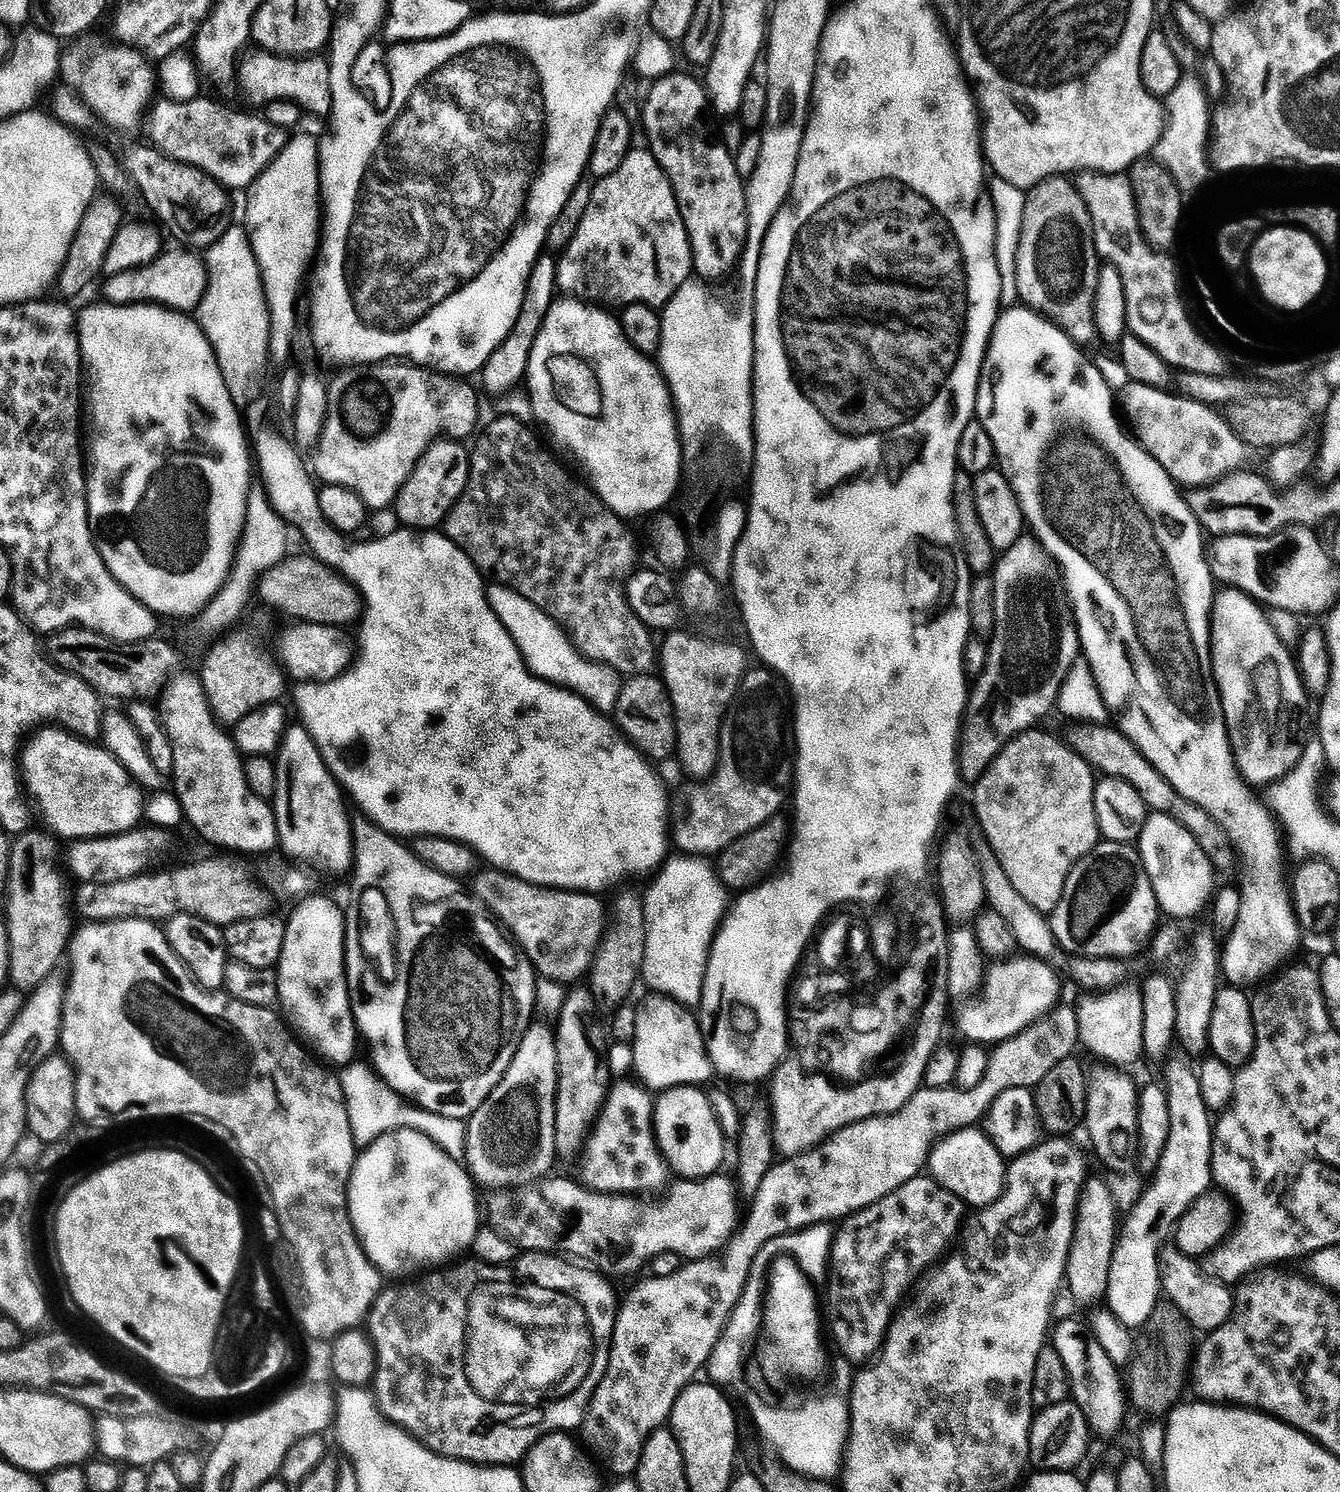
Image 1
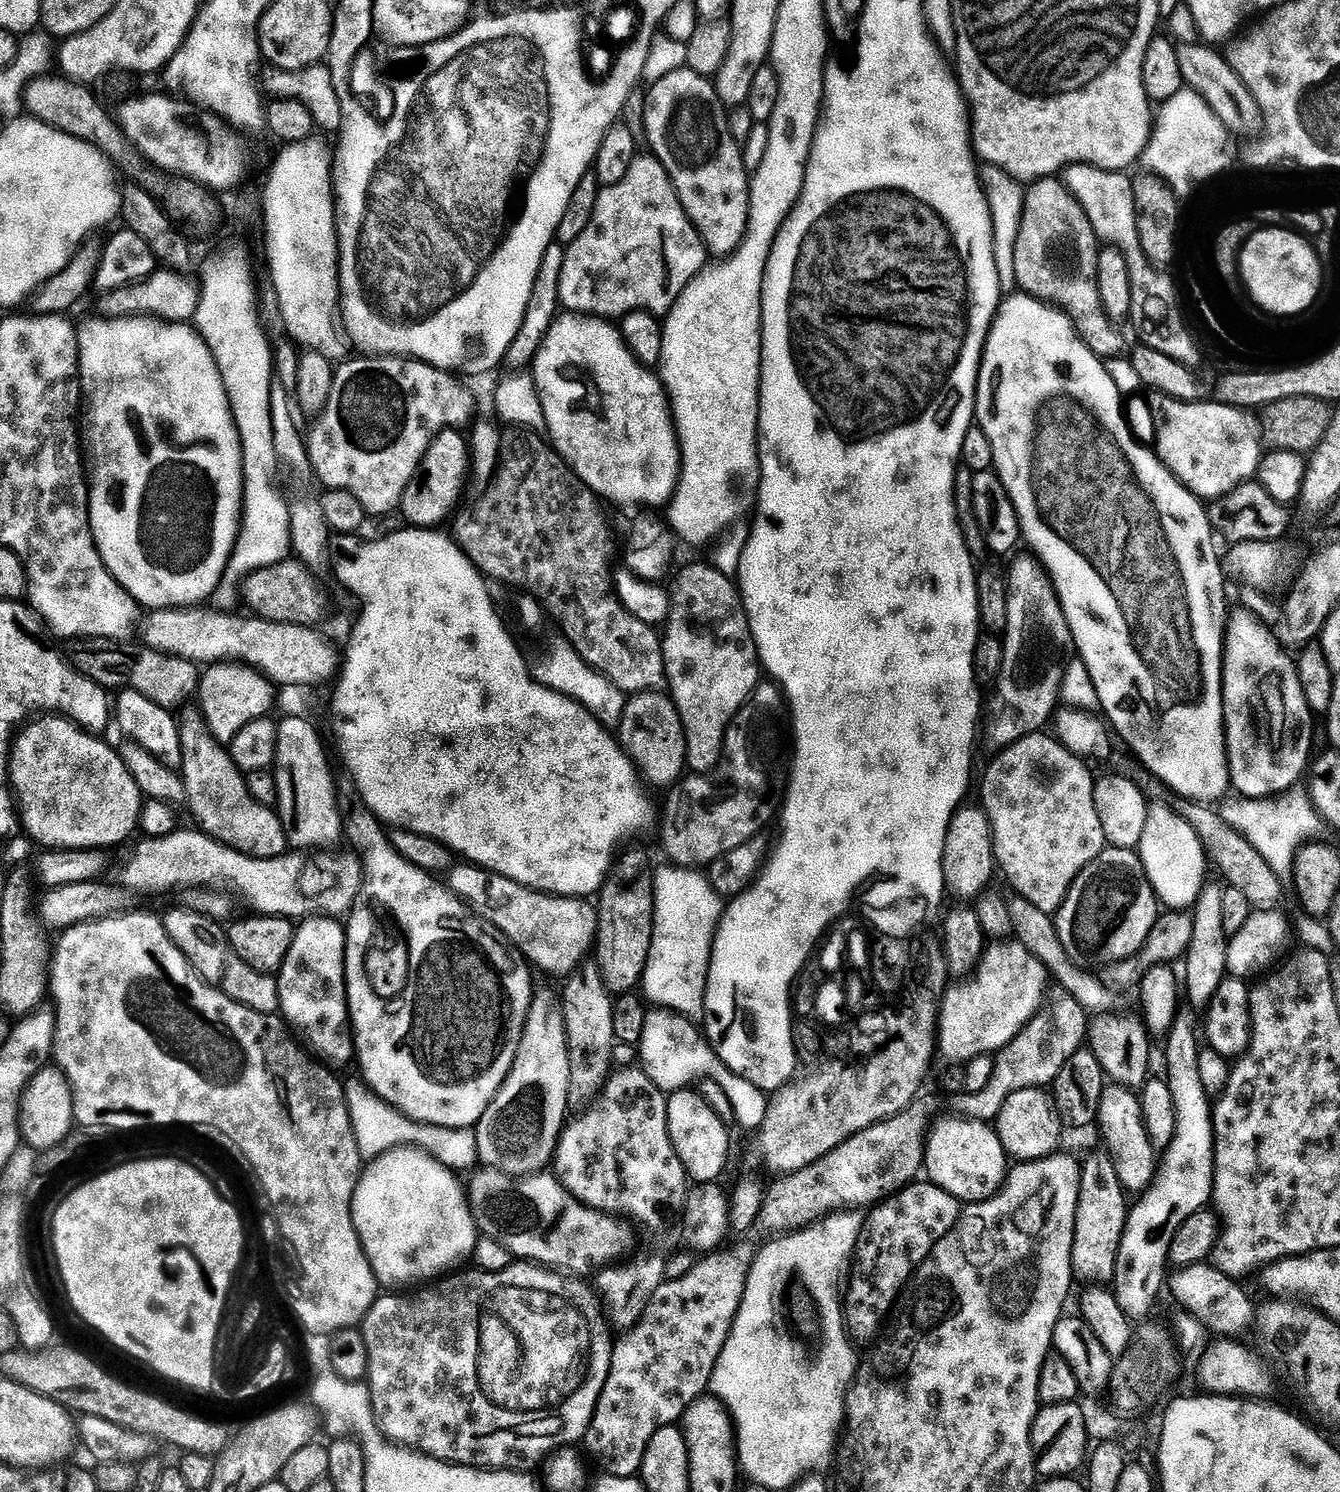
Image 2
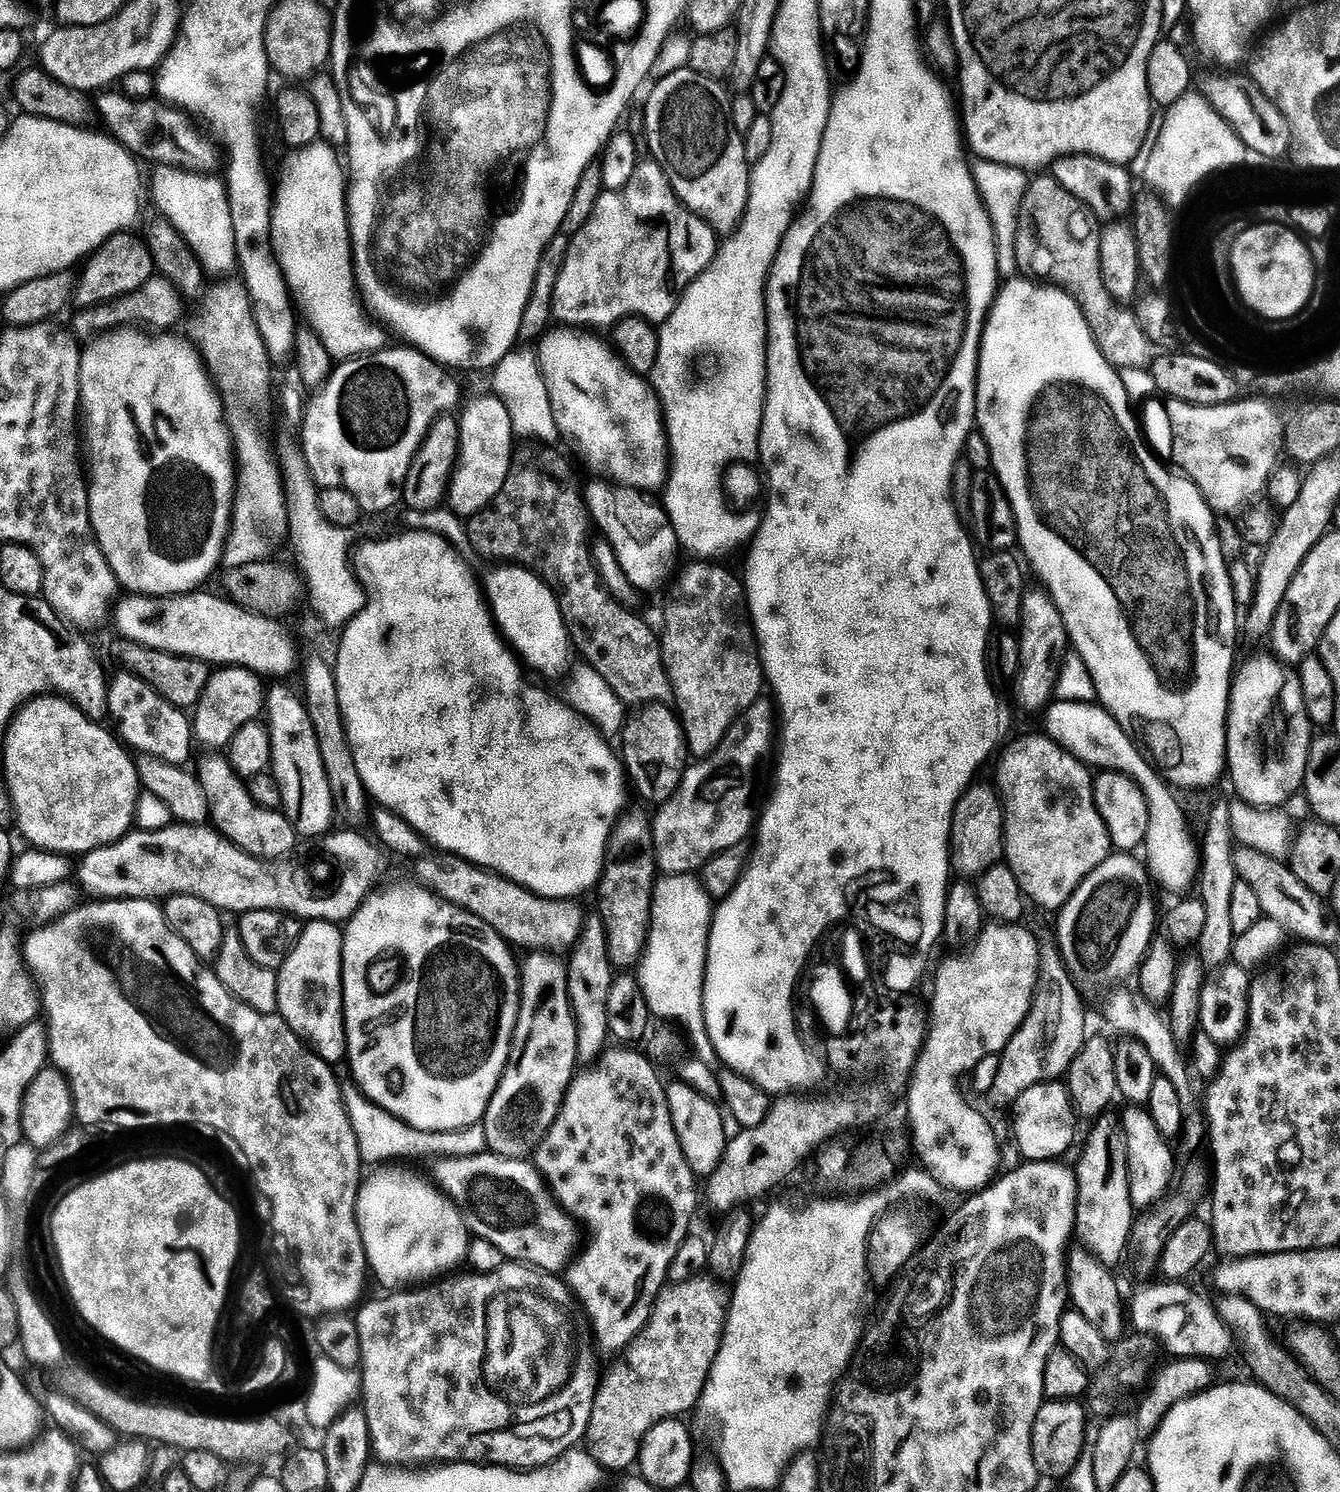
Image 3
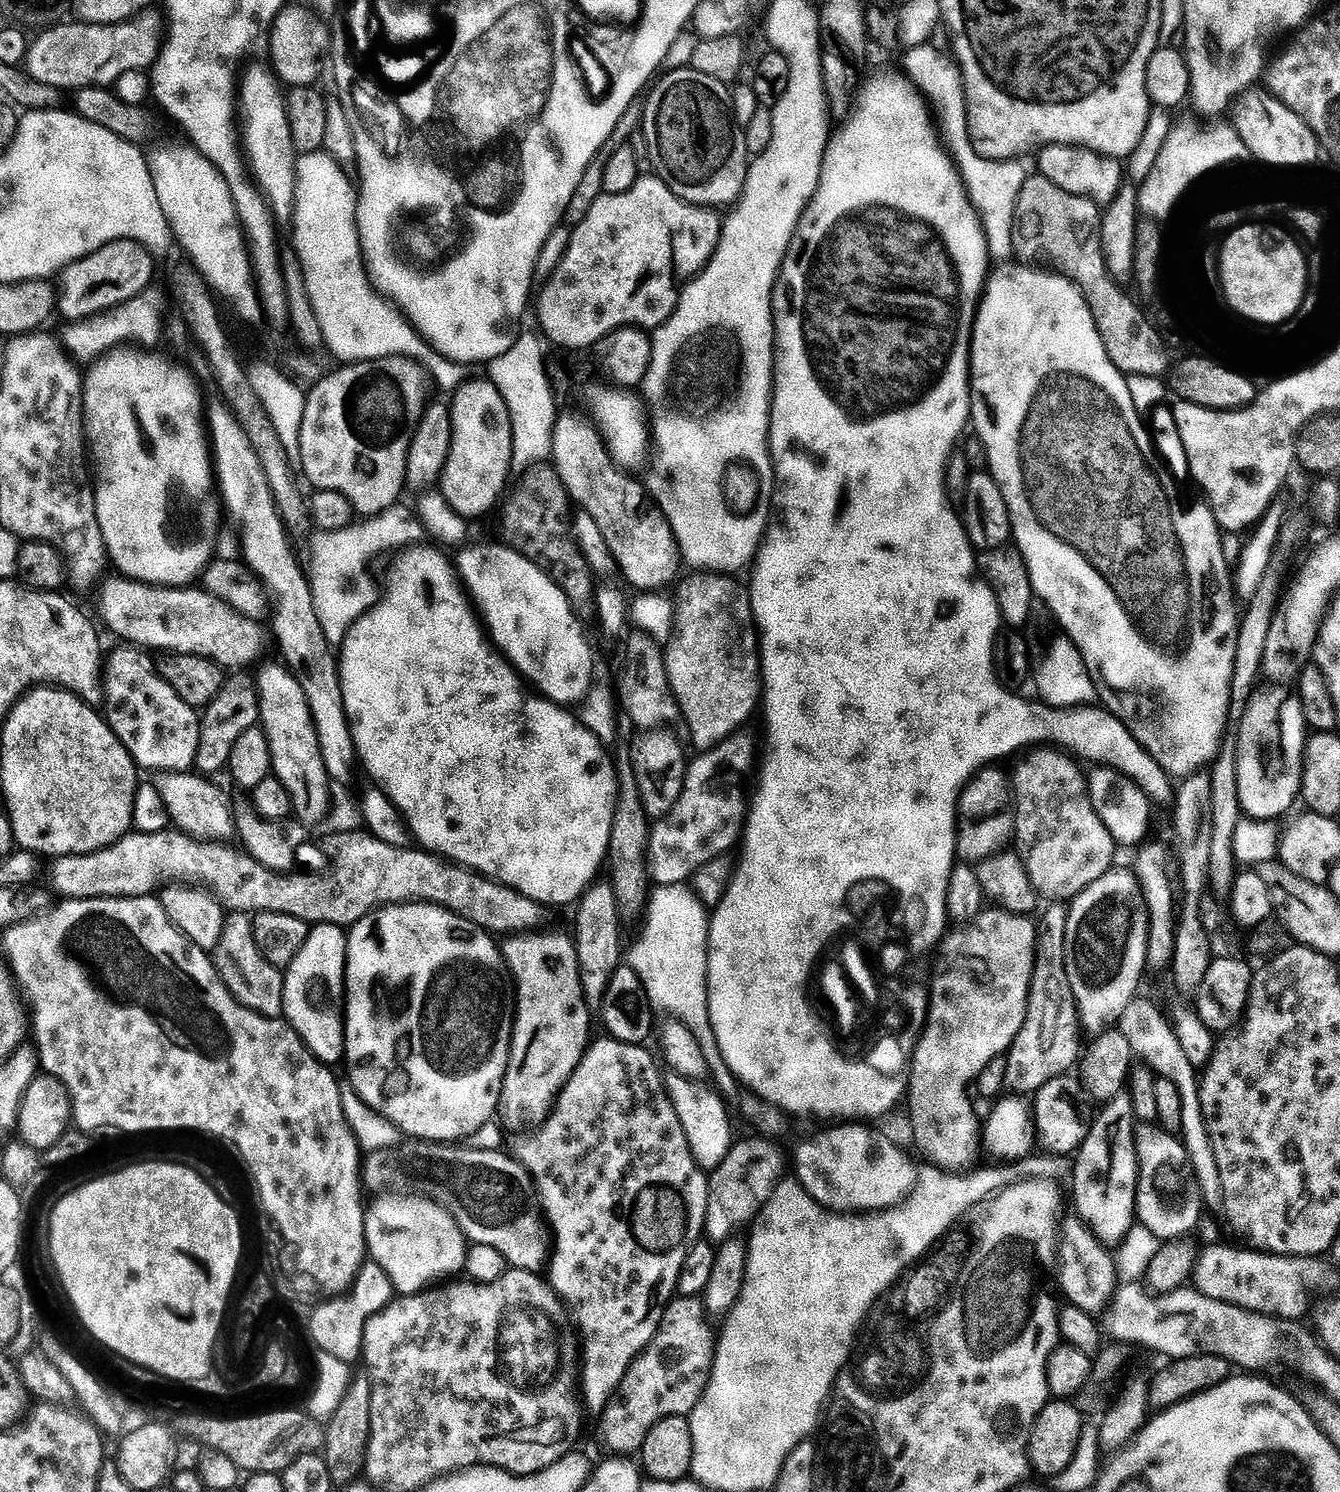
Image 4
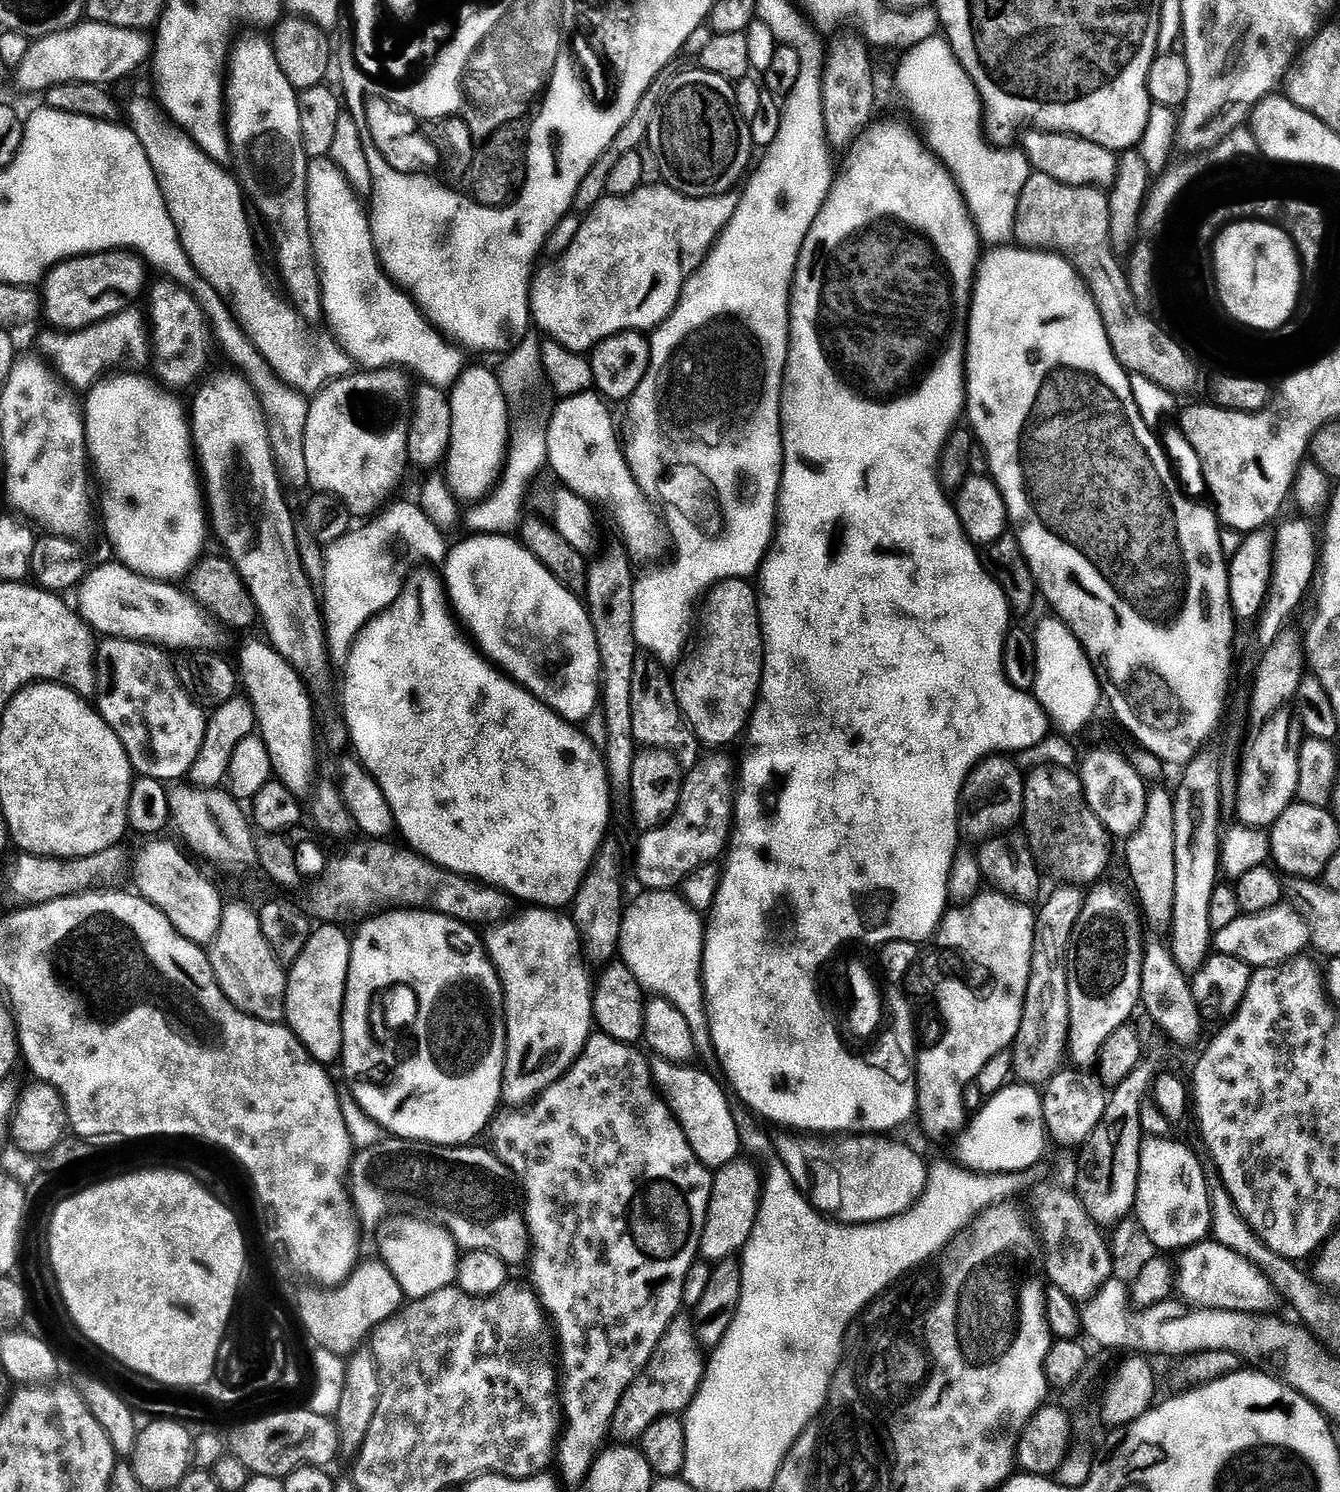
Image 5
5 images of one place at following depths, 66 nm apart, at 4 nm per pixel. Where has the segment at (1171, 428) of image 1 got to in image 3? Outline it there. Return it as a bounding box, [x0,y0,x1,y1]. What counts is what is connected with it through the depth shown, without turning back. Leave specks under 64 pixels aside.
[1166,396,1287,516]

